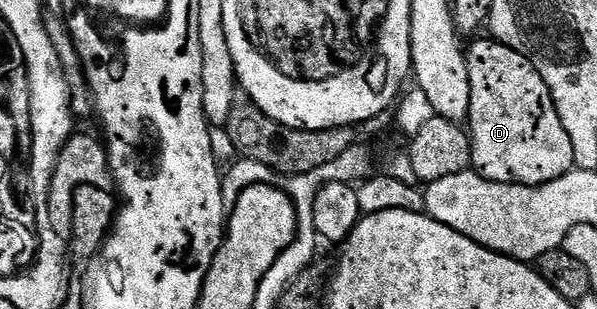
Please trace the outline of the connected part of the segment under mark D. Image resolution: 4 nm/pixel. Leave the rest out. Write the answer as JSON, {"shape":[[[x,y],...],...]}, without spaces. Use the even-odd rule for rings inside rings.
{"shape":[[[495,40],[476,42],[466,50],[470,72],[470,112],[466,130],[472,143],[472,166],[492,182],[513,182],[519,186],[541,186],[567,174],[574,166],[574,148],[556,111],[552,94],[542,76],[526,56]]]}

